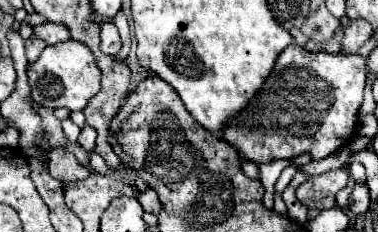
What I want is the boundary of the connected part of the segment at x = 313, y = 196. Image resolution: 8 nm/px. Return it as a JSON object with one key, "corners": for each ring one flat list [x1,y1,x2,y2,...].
{"corners":[[329,170,325,174,313,176,297,188,297,200,307,208,327,210,335,206,335,194,347,186,347,170]]}

